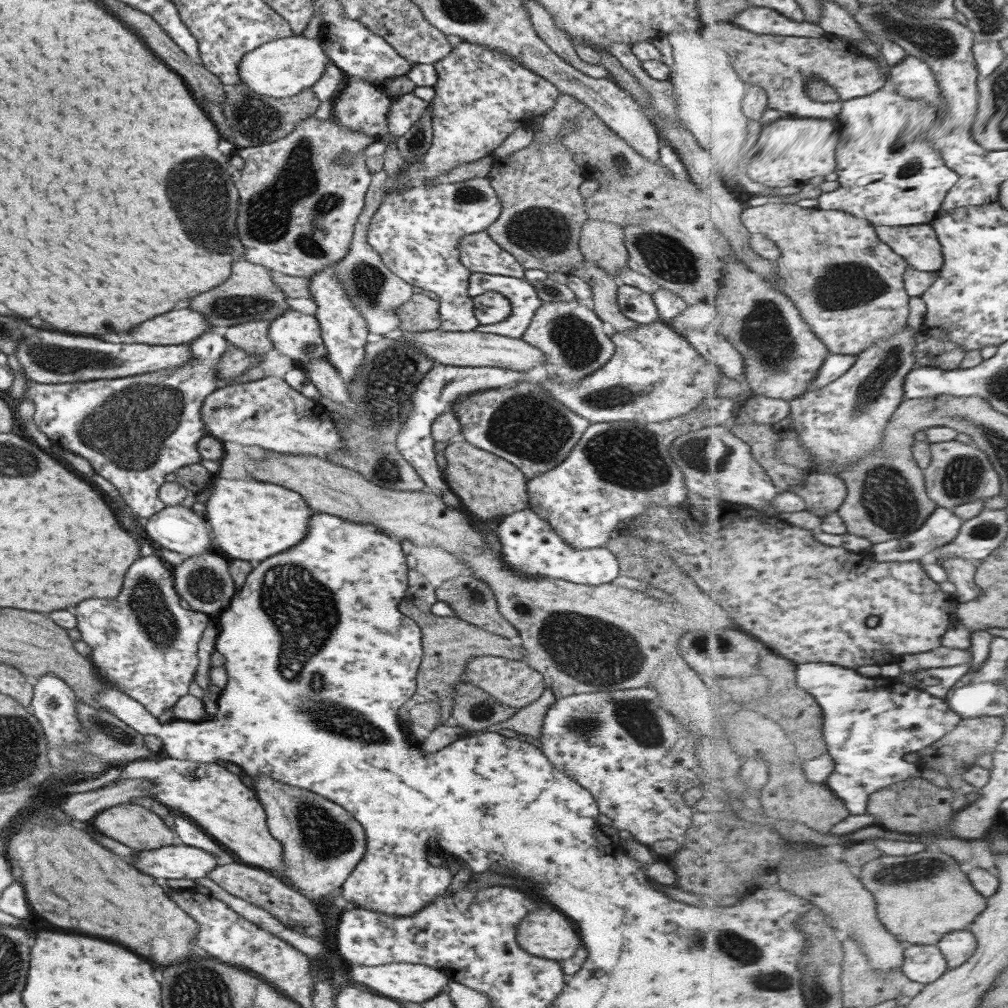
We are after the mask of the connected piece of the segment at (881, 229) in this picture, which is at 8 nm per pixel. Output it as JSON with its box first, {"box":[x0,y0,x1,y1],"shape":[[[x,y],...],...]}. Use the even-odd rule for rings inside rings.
{"box":[877,223,946,273],"shape":[[[933,223],[916,226],[877,226],[879,235],[911,267],[939,273],[946,265],[943,244]]]}

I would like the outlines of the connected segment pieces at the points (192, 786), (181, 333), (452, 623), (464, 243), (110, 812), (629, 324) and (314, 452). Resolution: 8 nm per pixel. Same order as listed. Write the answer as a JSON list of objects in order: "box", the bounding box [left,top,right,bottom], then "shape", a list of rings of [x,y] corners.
[{"box":[115,758,284,880],"shape":[[[166,758],[165,760],[140,759],[120,765],[121,773],[115,782],[146,779],[153,784],[154,798],[174,812],[181,813],[200,826],[208,835],[238,854],[246,865],[271,872],[284,880],[282,843],[272,836],[267,816],[254,790],[244,786],[241,777],[228,772],[217,763],[198,763]]]},{"box":[130,308,212,346],"shape":[[[184,308],[166,312],[164,316],[156,316],[140,324],[140,328],[134,328],[130,332],[130,338],[132,343],[152,346],[190,344],[208,330],[212,330],[212,327],[208,325],[207,317],[190,308]]]},{"box":[399,600,526,702],"shape":[[[408,600],[399,602],[399,611],[418,623],[421,628],[423,657],[417,672],[417,689],[411,696],[418,702],[446,698],[446,684],[450,684],[450,694],[460,681],[465,680],[465,666],[475,656],[497,656],[512,660],[526,660],[526,651],[522,646],[512,645],[510,639],[474,626],[460,617],[439,617],[422,612]]]},{"box":[459,231,525,279],"shape":[[[486,231],[470,233],[459,240],[460,264],[470,273],[525,279],[525,269],[516,258],[498,246]]]},{"box":[94,802,175,850],"shape":[[[130,802],[122,803],[120,806],[112,806],[104,812],[100,812],[94,818],[94,826],[96,826],[98,832],[102,832],[108,838],[114,838],[114,840],[118,840],[118,842],[122,842],[122,844],[126,844],[128,848],[134,848],[134,850],[154,850],[170,846],[174,842],[175,836],[175,832],[164,823],[161,816]]]},{"box":[573,259,642,333],"shape":[[[585,259],[582,266],[576,268],[573,274],[592,289],[593,311],[600,321],[611,324],[616,333],[628,332],[632,328],[642,326],[629,320],[623,312],[620,312],[617,300],[620,283],[615,281],[612,275]]]},{"box":[201,376,345,457],"shape":[[[274,376],[218,388],[204,400],[201,417],[208,434],[223,442],[317,457],[343,452],[345,447],[330,412]]]}]

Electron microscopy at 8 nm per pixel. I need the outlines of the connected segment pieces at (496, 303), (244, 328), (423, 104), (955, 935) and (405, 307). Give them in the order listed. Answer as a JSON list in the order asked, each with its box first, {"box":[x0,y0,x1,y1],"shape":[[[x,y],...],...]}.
[{"box":[473,291,511,325],"shape":[[[496,291],[476,296],[473,301],[479,325],[497,324],[510,317],[511,302]]]},{"box":[225,321,274,357],"shape":[[[262,321],[236,324],[236,326],[228,327],[225,337],[229,346],[241,348],[247,354],[259,357],[274,348],[268,335],[270,324],[271,322]]]},{"box":[387,92,429,138],"shape":[[[414,92],[394,97],[387,116],[389,133],[398,138],[406,134],[408,129],[421,119],[428,106],[429,102],[416,97]]]},{"box":[938,929,979,969],"shape":[[[970,929],[956,930],[947,933],[938,945],[954,969],[966,964],[976,954],[979,938]]]},{"box":[395,294,440,333],"shape":[[[413,294],[395,312],[400,319],[399,333],[428,332],[440,327],[439,302],[424,294]]]}]

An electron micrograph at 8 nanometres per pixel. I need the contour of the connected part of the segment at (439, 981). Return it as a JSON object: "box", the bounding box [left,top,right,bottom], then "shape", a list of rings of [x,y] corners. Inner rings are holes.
{"box":[352,963,450,1003],"shape":[[[390,963],[378,966],[354,965],[352,969],[352,982],[370,986],[372,992],[398,1001],[409,1003],[423,1003],[442,992],[442,988],[450,979],[438,968],[425,964]]]}

